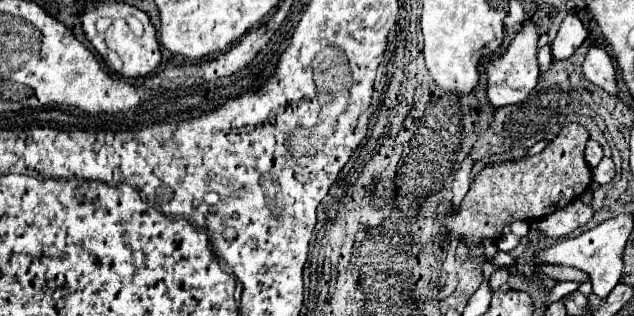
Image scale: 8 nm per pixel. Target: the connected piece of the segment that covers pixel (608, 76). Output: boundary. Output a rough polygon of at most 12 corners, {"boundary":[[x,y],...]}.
{"boundary":[[593,45],[583,63],[583,75],[617,95],[611,57]]}

